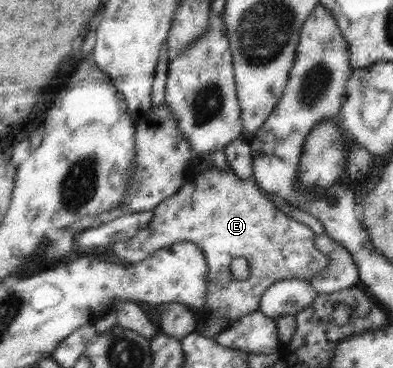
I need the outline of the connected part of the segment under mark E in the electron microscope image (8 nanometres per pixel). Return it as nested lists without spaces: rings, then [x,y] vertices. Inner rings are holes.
[[[227,165],[225,171],[219,172],[215,168],[209,168],[195,174],[173,196],[162,200],[161,204],[153,208],[152,219],[145,228],[139,229],[135,236],[123,242],[113,243],[103,260],[112,260],[119,264],[137,264],[162,248],[183,240],[192,242],[203,251],[208,268],[205,302],[201,309],[195,310],[199,325],[202,320],[207,321],[207,317],[211,320],[211,316],[225,316],[235,322],[258,311],[262,294],[271,284],[281,279],[307,280],[325,270],[328,256],[317,248],[315,238],[316,235],[312,233],[311,228],[287,216],[267,199],[267,192],[260,188],[254,176],[243,180]],[[234,258],[246,258],[249,261],[249,278],[242,281],[234,279],[231,272],[231,261]]]

